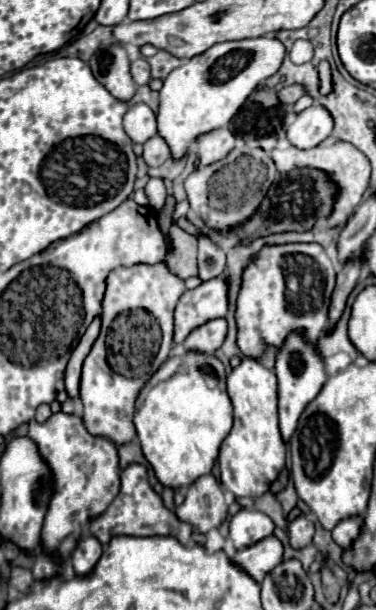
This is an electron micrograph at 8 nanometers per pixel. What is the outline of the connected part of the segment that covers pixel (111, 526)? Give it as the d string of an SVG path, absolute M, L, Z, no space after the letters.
M132 463L126 469L120 469L120 493L114 497L114 501L106 507L104 513L88 519L88 531L102 543L110 541L114 535L128 535L128 537L176 537L182 545L186 545L192 537L194 525L184 523L176 517L174 511L170 511L162 497L150 487L148 483L148 471L140 463Z

